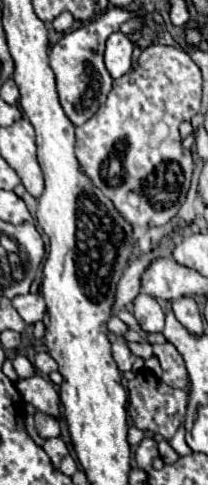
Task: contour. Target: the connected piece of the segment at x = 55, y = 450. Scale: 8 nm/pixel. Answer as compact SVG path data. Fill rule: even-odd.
M47 439L45 441L45 445L43 445L43 449L45 449L45 453L49 455L49 459L51 459L51 463L53 463L53 467L57 469L59 467L59 463L61 463L61 459L69 453L67 451L67 445L63 443L63 439Z

